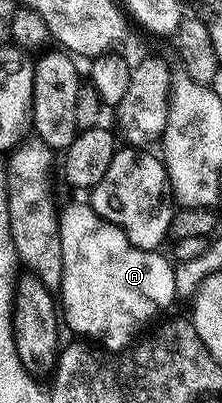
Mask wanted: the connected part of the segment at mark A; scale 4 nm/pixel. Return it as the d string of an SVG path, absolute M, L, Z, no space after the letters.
M88 202L66 205L59 213L58 223L62 242L62 282L58 296L62 301L62 320L67 331L69 328L77 332L80 335L77 337L95 342L111 353L131 348L137 337L149 327L147 324L178 300L173 261L167 255L160 256L159 251L147 252L134 246L121 228L102 219Z

